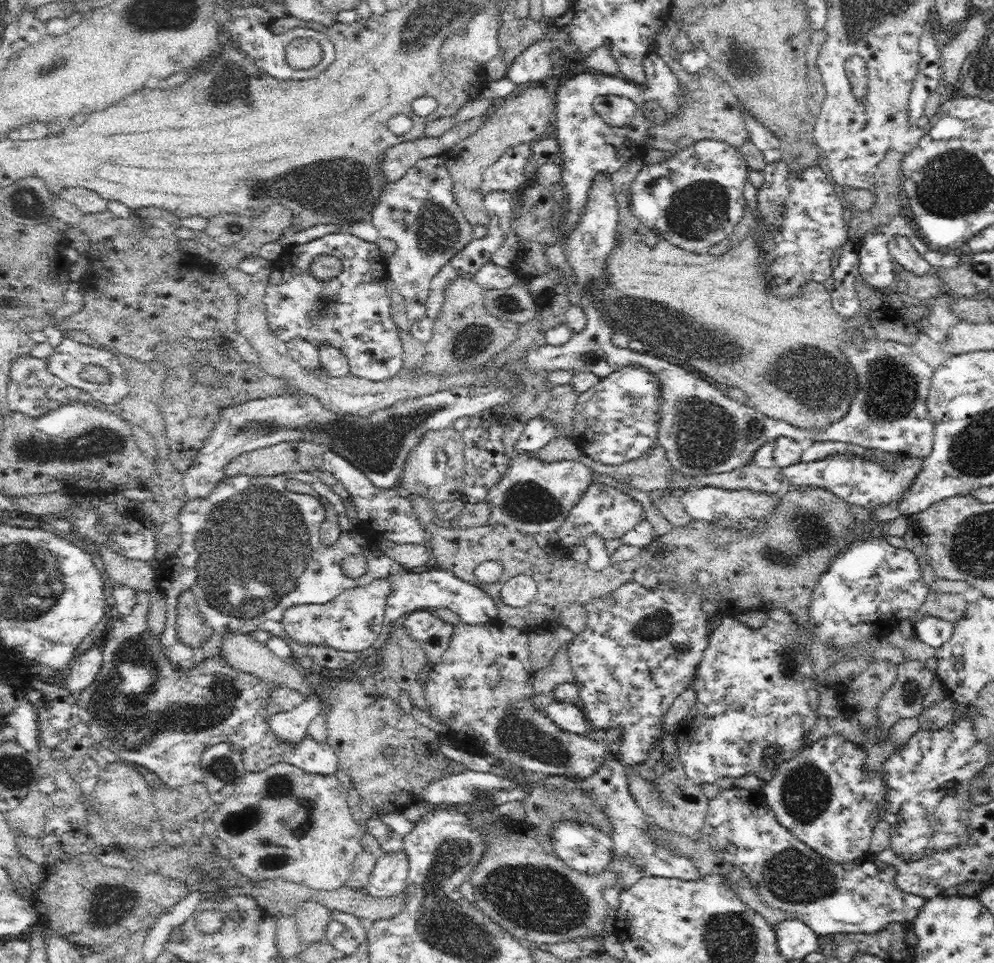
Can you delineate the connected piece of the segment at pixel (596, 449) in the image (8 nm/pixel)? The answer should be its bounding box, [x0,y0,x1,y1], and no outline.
[571,364,660,465]

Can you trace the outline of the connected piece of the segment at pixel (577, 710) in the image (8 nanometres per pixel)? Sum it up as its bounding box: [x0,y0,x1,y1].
[546,699,588,735]

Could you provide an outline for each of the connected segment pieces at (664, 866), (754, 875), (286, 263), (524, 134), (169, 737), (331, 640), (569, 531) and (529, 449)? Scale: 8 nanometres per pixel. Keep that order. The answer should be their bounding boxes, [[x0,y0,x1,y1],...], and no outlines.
[[542,753,700,880],[700,786,927,937],[264,233,402,381],[446,87,554,227],[78,590,338,788],[282,579,390,652],[552,481,646,547],[515,417,557,454]]

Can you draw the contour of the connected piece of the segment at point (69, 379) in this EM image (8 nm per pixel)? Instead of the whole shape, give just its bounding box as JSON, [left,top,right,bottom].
[47,340,100,393]

